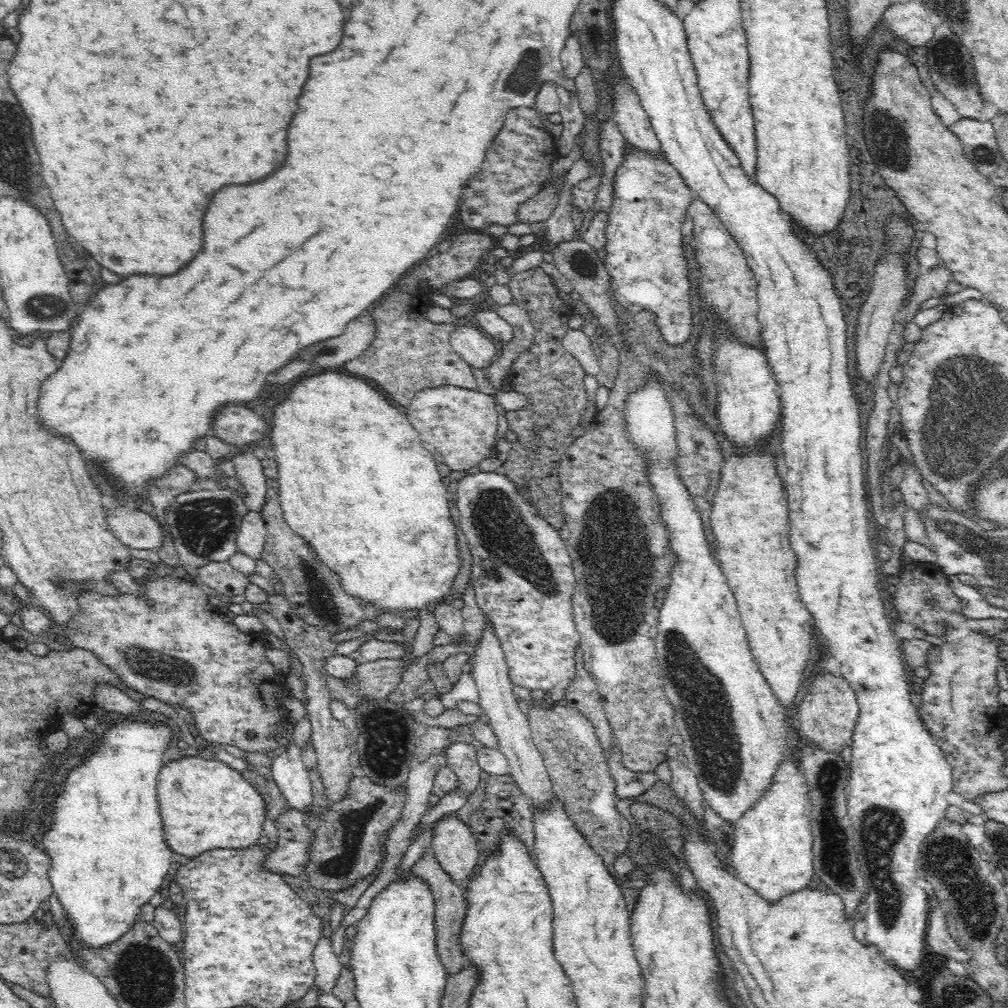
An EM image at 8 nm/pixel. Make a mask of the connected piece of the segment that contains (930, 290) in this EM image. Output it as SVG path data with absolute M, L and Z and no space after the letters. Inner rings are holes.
M938 265L931 270L926 270L926 272L922 274L922 278L918 280L916 288L914 288L914 298L909 300L909 303L904 305L904 307L897 312L894 319L896 319L899 324L902 324L899 318L900 314L904 314L904 309L914 310L916 300L923 304L930 298L941 296L946 292L947 284L951 281L955 281L954 275L948 268L942 265ZM922 290L924 290L924 294L922 294Z

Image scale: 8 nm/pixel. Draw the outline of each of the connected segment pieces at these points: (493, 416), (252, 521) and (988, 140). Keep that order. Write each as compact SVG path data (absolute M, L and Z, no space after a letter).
M441 385L440 388L424 388L418 392L411 400L411 404L407 406L407 417L420 435L420 440L426 450L434 455L438 463L446 464L452 471L470 471L477 469L482 460L494 455L499 416L496 404L493 395L482 393L480 390Z
M248 511L237 534L238 551L255 558L263 557L268 531L261 512Z
M962 117L958 123L948 126L957 134L959 140L964 142L963 146L968 148L978 148L977 151L970 150L973 158L978 158L978 162L994 164L994 151L998 149L994 129L990 120L972 120L969 117Z

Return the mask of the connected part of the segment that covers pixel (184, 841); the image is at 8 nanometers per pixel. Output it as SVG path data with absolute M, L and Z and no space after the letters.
M185 756L166 763L158 778L157 802L160 803L160 816L164 819L165 841L173 853L196 857L214 848L242 849L259 845L258 841L264 836L264 821L269 819L269 814L261 794L242 773L211 757Z

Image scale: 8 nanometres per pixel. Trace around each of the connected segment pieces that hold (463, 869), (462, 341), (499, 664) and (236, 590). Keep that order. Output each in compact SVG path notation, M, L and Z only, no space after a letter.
M448 813L434 825L431 833L433 856L437 862L440 862L441 868L449 875L449 878L459 883L466 883L472 876L474 868L478 866L480 851L483 848L480 841L474 837L471 826L462 817Z
M473 325L454 327L451 343L472 368L484 368L497 357L495 342Z
M484 616L486 625L484 632L475 646L474 656L468 667L480 692L480 703L488 718L488 723L500 741L500 750L506 755L509 764L508 774L512 775L518 787L526 796L534 800L533 808L543 807L550 799L554 798L552 778L546 770L544 757L536 743L532 740L532 729L529 717L524 714L518 705L519 698L514 694L512 679L508 676L505 664L505 652L496 625L489 617Z
M210 562L198 566L197 576L220 593L220 596L234 597L244 595L249 586L248 576L235 570L229 562Z

